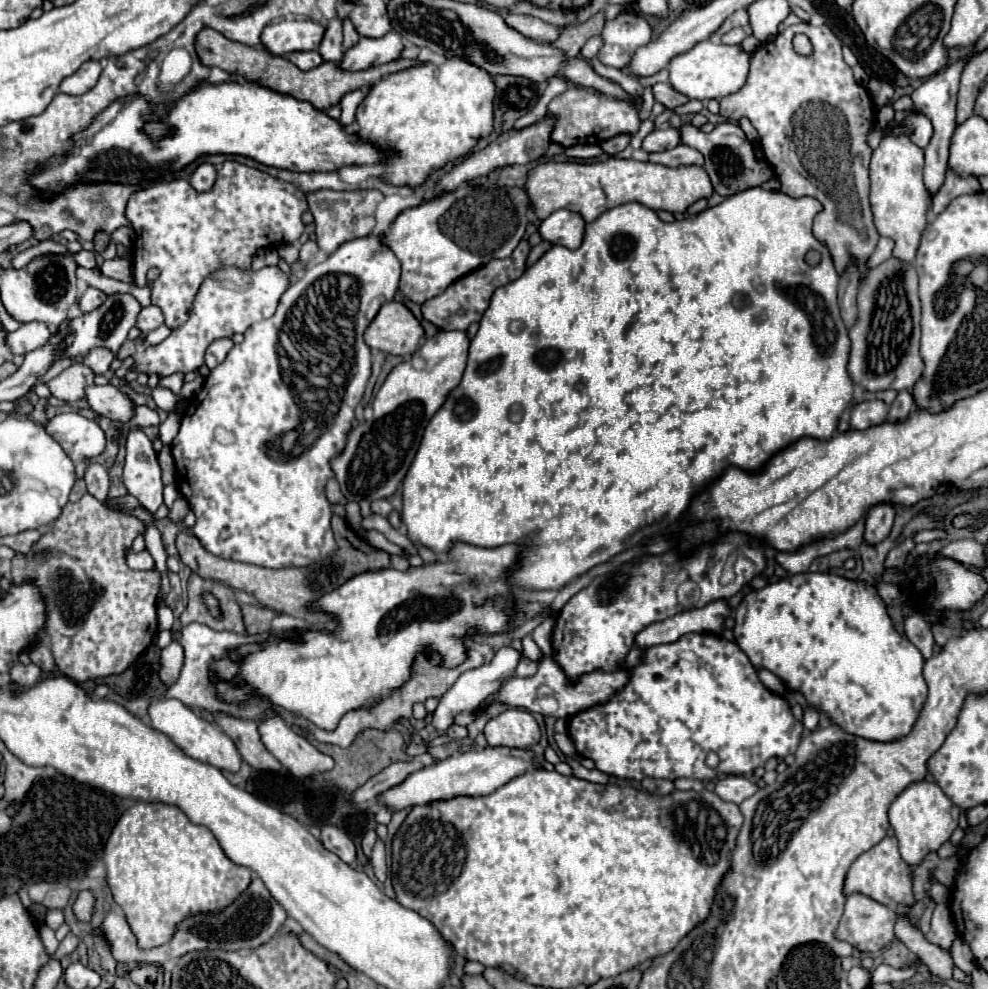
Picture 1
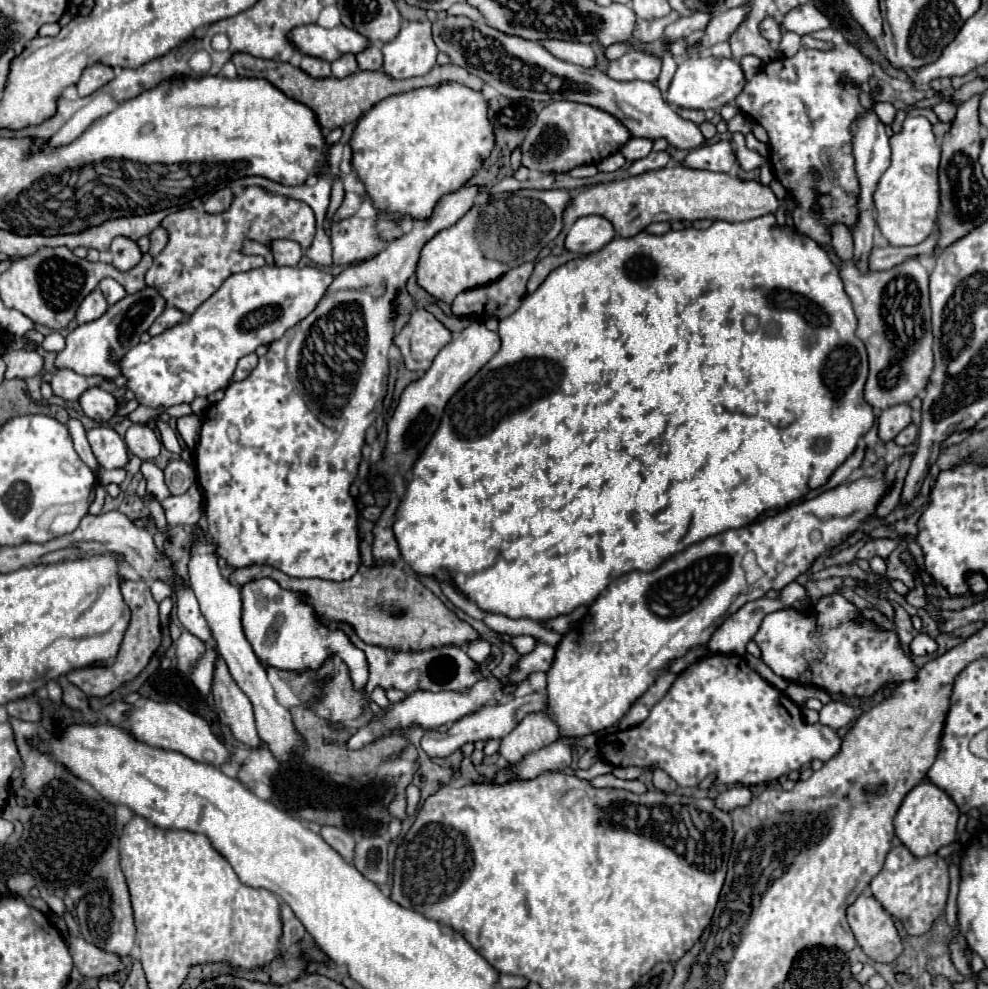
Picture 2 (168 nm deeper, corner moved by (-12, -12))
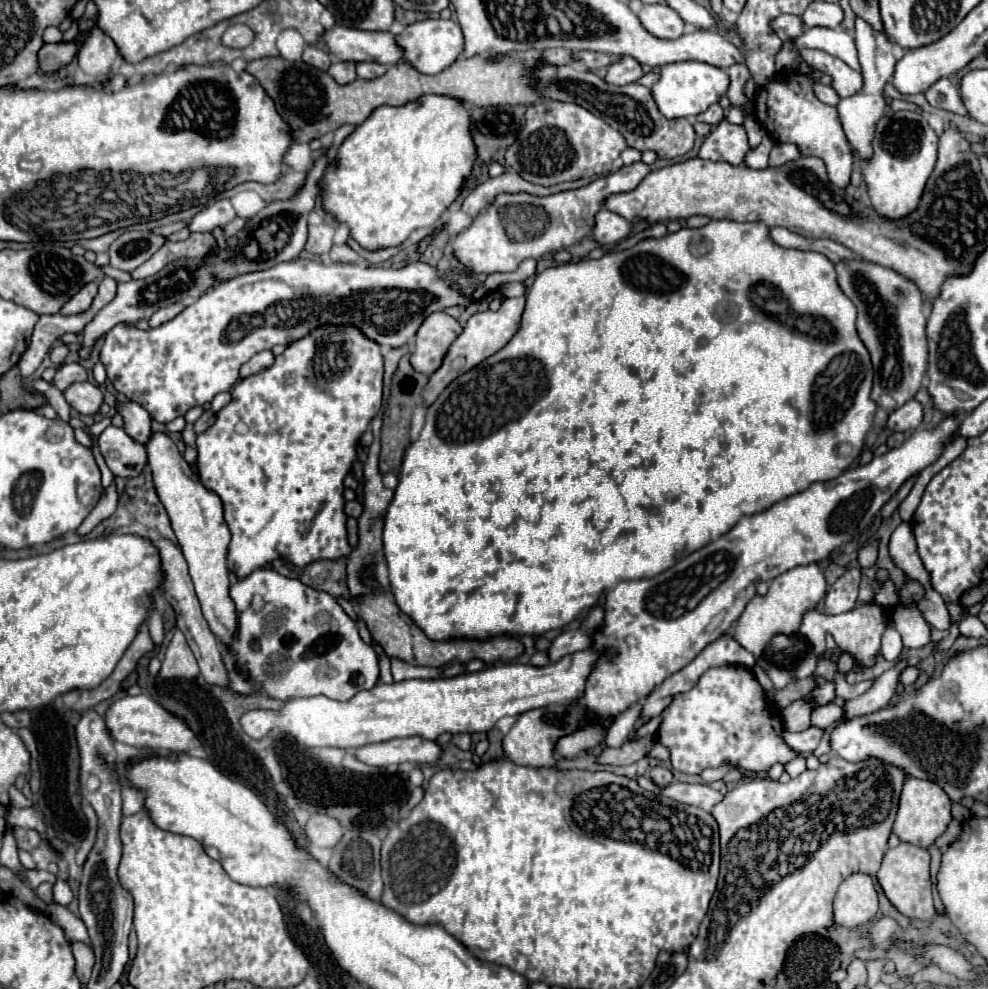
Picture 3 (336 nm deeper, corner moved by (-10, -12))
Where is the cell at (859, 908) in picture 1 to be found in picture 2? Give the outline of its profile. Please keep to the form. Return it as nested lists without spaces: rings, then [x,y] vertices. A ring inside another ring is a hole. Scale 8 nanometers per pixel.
[[[864,891],[846,911],[848,923],[862,951],[880,963],[894,963],[902,955],[902,939],[888,911]]]

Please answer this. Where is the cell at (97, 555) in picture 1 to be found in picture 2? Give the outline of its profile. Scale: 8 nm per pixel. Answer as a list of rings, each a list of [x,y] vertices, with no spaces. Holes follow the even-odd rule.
[[[120,579],[120,591],[122,597],[126,601],[126,605],[130,607],[130,623],[126,627],[120,651],[116,655],[116,661],[112,665],[88,665],[88,667],[80,667],[70,671],[66,677],[70,683],[78,685],[86,697],[104,697],[108,693],[112,693],[114,689],[118,689],[122,683],[134,679],[150,661],[150,657],[154,655],[154,651],[160,647],[160,639],[162,639],[162,631],[160,631],[160,619],[158,619],[158,603],[152,599],[150,587],[146,581],[132,581],[132,579]]]

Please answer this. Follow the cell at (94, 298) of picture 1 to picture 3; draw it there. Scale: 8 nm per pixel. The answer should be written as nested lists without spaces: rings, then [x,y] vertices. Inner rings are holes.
[[[94,281],[88,283],[88,285],[84,285],[84,289],[80,289],[80,291],[68,301],[68,305],[64,305],[64,309],[60,309],[60,313],[62,313],[62,315],[76,315],[76,313],[86,311],[86,309],[92,305],[92,299],[94,299],[96,291],[98,291],[98,285],[96,285]]]

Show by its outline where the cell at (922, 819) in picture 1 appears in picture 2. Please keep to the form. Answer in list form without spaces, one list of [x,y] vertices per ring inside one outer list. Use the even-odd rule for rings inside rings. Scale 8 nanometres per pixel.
[[[920,783],[916,785],[902,801],[896,817],[894,817],[894,829],[898,839],[908,847],[914,857],[926,857],[930,853],[936,853],[940,847],[950,845],[956,841],[956,825],[960,819],[960,809],[954,805],[952,797],[938,789],[934,783]]]

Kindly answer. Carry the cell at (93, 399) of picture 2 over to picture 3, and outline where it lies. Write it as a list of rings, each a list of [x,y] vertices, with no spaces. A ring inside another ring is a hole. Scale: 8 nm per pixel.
[[[72,383],[64,391],[64,399],[72,409],[76,409],[80,415],[96,415],[102,405],[102,391],[94,383]]]

